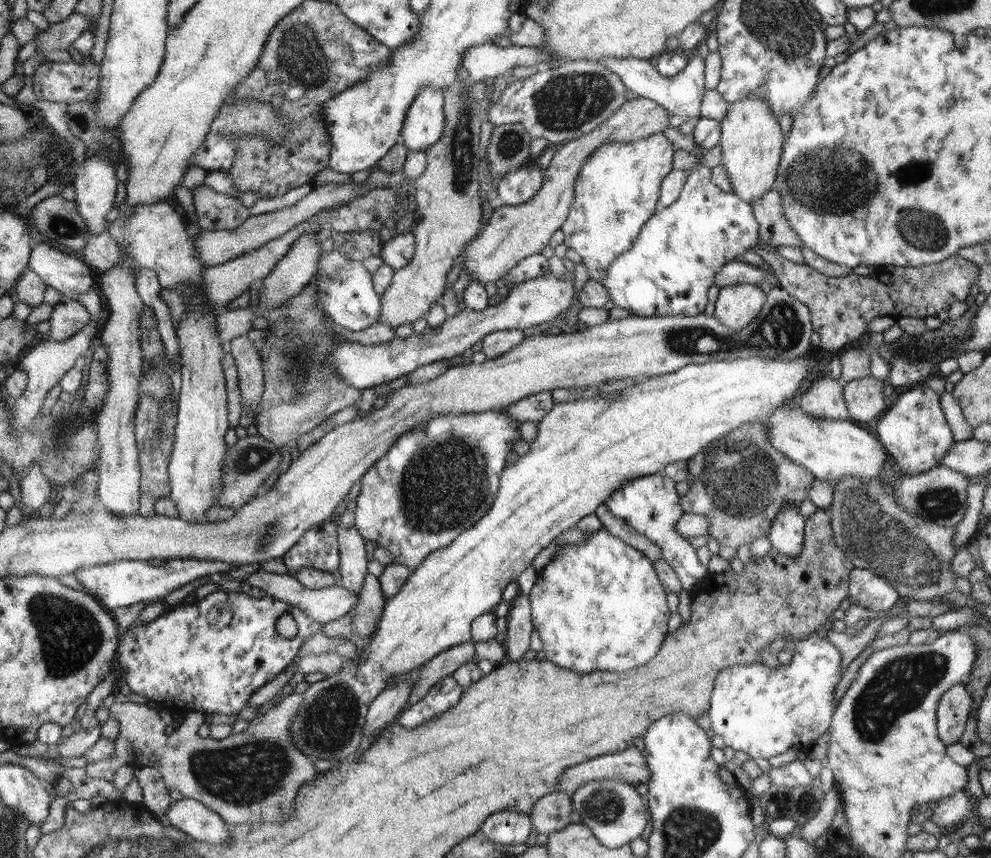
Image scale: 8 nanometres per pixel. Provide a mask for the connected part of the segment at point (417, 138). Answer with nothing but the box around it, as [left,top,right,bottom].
[400,86,445,151]

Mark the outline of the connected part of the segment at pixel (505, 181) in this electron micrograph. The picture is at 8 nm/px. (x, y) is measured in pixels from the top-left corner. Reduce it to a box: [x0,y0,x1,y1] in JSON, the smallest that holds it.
[497,164,543,206]

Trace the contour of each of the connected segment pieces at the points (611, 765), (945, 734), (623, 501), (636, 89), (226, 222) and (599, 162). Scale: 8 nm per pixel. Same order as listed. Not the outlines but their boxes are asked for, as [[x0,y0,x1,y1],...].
[[558,746,650,796],[937,683,972,745],[604,470,708,592],[601,55,705,120],[192,184,250,230],[561,132,676,283]]

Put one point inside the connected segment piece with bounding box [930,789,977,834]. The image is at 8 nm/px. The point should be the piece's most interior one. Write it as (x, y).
(951, 810)

